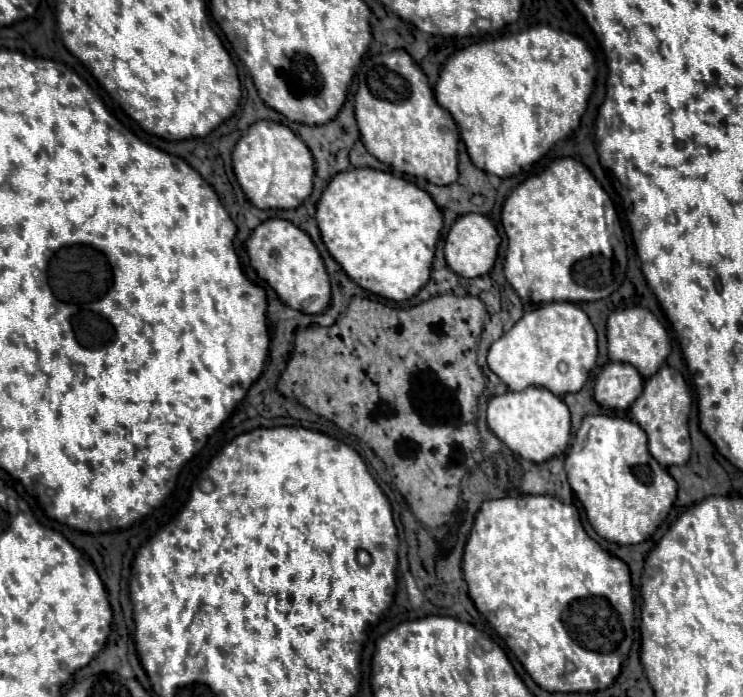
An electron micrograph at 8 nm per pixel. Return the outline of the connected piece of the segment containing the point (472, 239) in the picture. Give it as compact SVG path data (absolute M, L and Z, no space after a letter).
M465 214L465 216L459 216L449 230L449 236L445 240L445 260L455 274L463 278L477 278L477 276L489 274L489 270L493 268L499 244L501 244L501 238L487 216Z

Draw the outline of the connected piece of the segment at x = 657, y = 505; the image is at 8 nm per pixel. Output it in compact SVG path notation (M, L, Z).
M603 414L585 416L565 458L565 470L569 486L585 506L593 530L607 542L639 544L647 540L657 530L657 526L667 518L677 498L677 482L659 462L655 462L655 458L651 458L647 450L647 434L643 432L643 428L627 418Z

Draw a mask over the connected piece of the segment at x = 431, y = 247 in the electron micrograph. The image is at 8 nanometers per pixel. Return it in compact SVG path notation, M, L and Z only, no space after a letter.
M373 168L341 172L321 194L315 220L331 256L363 290L405 302L427 284L443 218L433 198L405 178Z

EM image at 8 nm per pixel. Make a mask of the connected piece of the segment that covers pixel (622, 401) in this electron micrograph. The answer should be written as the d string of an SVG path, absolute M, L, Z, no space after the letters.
M609 362L595 380L593 396L603 408L627 410L643 392L643 378L623 362Z

